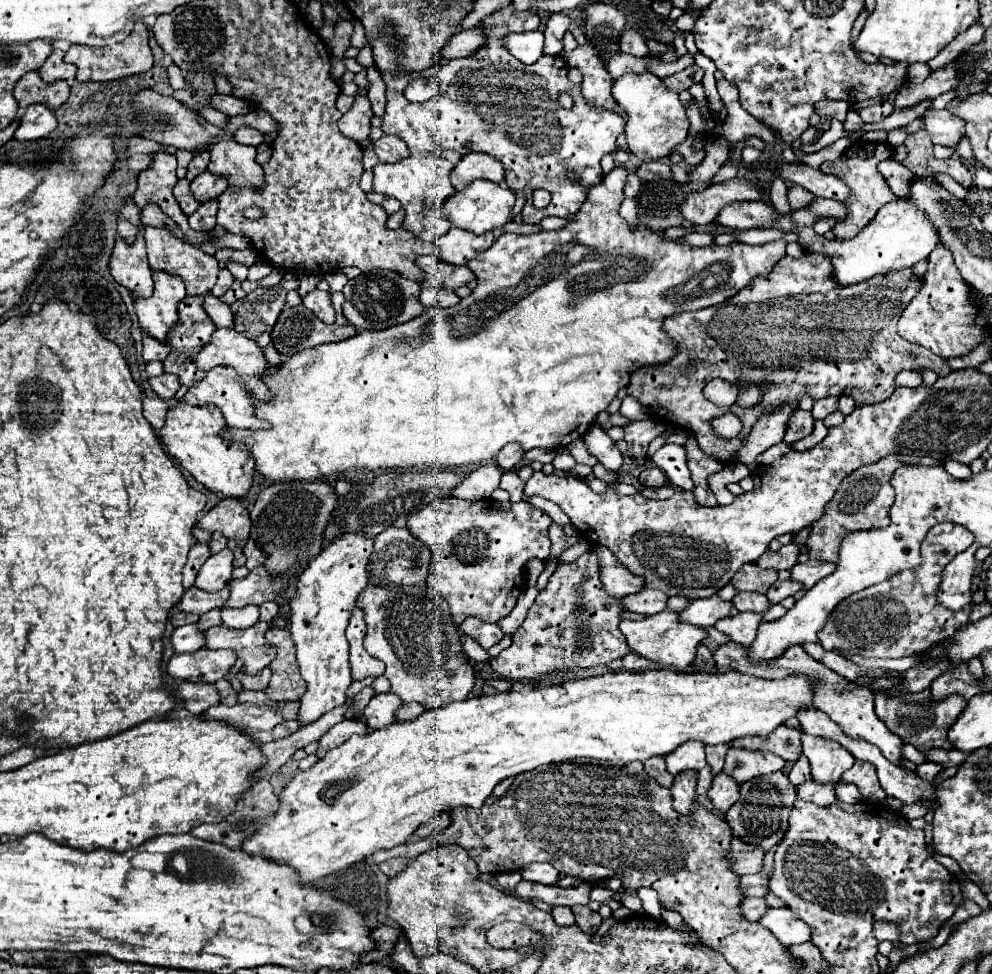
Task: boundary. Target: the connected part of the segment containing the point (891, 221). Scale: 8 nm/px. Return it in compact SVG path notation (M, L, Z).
M897 199L889 205L883 205L877 211L877 215L859 231L859 235L849 241L837 241L837 239L829 241L817 235L813 227L799 227L797 235L799 235L801 247L813 253L821 253L833 261L835 277L843 287L871 279L881 273L913 267L941 243L939 233L933 221L925 215L925 211L919 211L911 201L905 201L905 199Z

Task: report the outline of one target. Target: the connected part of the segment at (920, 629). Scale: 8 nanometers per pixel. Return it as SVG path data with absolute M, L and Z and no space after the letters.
M941 523L935 525L921 545L923 563L917 569L905 569L879 585L863 589L853 597L847 597L831 613L819 643L841 655L861 657L909 657L927 651L933 643L941 643L953 637L961 627L969 625L969 613L973 605L959 611L949 611L937 601L937 589L941 583L941 571L957 553L965 551L973 543L973 535L961 525Z

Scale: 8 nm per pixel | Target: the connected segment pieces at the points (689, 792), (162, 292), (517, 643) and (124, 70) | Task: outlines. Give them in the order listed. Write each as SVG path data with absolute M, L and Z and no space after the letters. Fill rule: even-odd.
M697 771L693 773L679 773L671 787L673 793L673 809L681 815L691 813L691 805L695 803L695 787L697 787Z
M153 273L155 291L149 299L135 299L139 327L161 343L167 343L167 333L179 321L177 305L185 297L185 287L177 277Z
M587 551L579 561L571 565L559 565L557 571L549 577L549 583L543 591L539 591L535 603L527 611L527 617L519 631L513 635L513 643L509 649L501 651L499 657L491 659L489 665L501 679L507 681L537 681L539 677L553 671L573 671L573 669L589 669L589 667L605 667L615 659L623 659L631 649L619 631L621 613L625 611L621 599L611 597L601 579L601 567L595 551Z
M137 21L131 35L115 45L109 47L85 47L85 45L71 45L65 53L65 63L77 65L77 81L113 81L121 77L129 77L135 73L145 73L153 67L153 55L147 45L147 27Z

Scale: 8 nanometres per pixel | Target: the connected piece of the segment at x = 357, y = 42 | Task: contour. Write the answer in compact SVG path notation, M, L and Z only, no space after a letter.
M354 21L354 31L351 37L351 45L361 50L366 44L366 37L363 25L360 21Z

